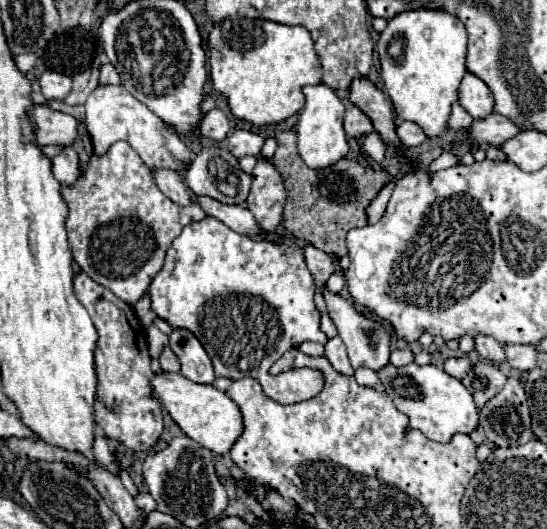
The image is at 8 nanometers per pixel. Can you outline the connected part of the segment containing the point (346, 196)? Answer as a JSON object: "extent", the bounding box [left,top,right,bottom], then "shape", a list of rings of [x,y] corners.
{"extent":[273,132,393,258],"shape":[[[279,132],[275,134],[275,138],[279,146],[273,154],[273,164],[281,172],[287,188],[287,204],[283,214],[285,230],[297,240],[311,242],[315,248],[331,254],[333,258],[345,256],[347,232],[351,228],[367,224],[367,206],[393,176],[379,166],[363,166],[361,162],[351,158],[343,158],[333,166],[313,170],[299,158],[295,146],[295,132]]]}

